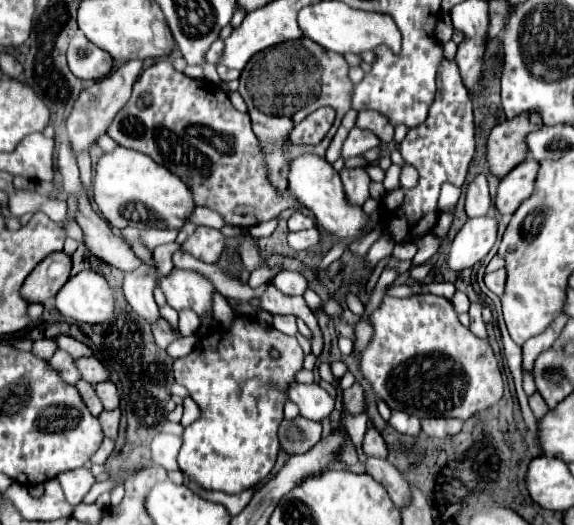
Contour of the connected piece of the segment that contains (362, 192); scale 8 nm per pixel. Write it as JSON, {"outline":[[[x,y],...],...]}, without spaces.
{"outline":[[[343,167],[339,175],[341,175],[349,203],[363,205],[365,199],[369,197],[369,183],[371,183],[367,171],[363,167],[355,167],[355,169]]]}

